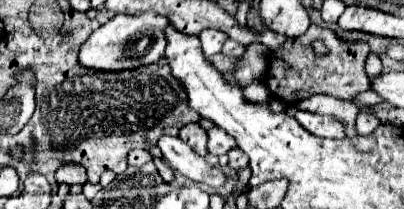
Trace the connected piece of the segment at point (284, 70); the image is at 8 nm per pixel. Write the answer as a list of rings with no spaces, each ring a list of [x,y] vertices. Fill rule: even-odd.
[[[310,26],[306,34],[298,38],[286,38],[284,46],[280,50],[268,52],[268,68],[264,76],[264,84],[268,86],[270,94],[284,100],[286,104],[296,104],[312,94],[328,94],[340,100],[350,100],[370,89],[370,83],[365,73],[365,60],[370,53],[370,47],[366,42],[349,43],[338,40],[336,36],[328,36],[326,30],[318,26]],[[322,38],[324,44],[330,48],[328,56],[314,56],[310,52],[310,44]]]

